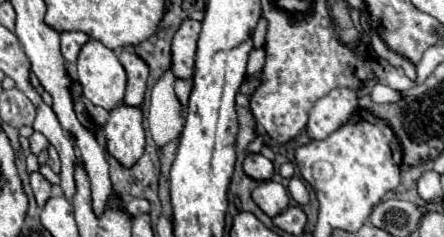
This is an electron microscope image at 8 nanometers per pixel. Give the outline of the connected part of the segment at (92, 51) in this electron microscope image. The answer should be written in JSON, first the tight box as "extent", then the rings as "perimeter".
{"extent":[77,39,127,111],"perimeter":[[[91,39],[83,45],[79,59],[77,59],[77,75],[79,75],[79,83],[83,85],[85,99],[89,99],[93,105],[99,105],[99,107],[111,111],[123,101],[125,83],[127,83],[125,69],[119,63],[119,59],[115,57],[115,53],[109,47],[105,47],[101,41]]]}

